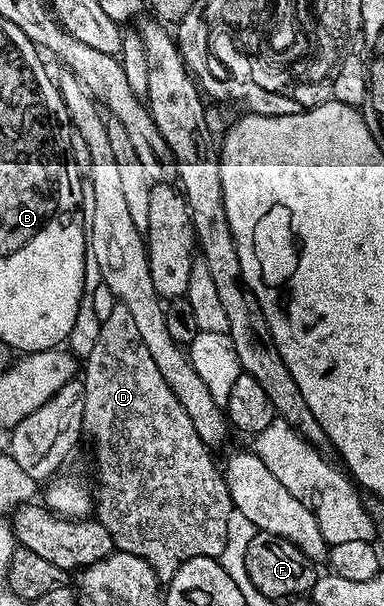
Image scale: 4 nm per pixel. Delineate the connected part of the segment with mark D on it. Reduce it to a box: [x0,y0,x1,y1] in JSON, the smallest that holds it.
[82,306,232,581]

